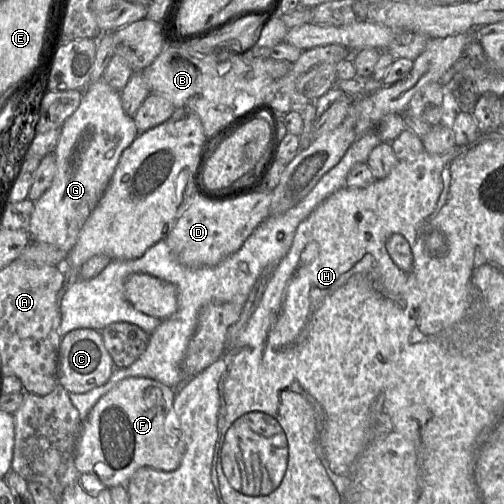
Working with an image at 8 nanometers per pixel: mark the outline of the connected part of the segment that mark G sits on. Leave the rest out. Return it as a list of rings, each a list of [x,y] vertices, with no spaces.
[[[103,78],[89,84],[79,107],[61,126],[54,150],[56,173],[49,189],[34,203],[28,227],[31,240],[70,251],[108,188],[121,154],[138,135],[133,116],[128,116],[122,107],[120,92]]]

